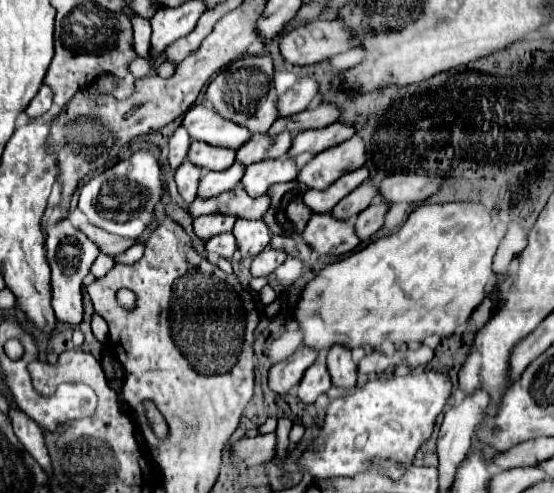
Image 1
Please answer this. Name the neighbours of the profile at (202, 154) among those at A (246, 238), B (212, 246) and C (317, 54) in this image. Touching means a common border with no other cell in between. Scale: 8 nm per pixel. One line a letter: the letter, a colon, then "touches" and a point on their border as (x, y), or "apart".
A: apart
B: apart
C: apart

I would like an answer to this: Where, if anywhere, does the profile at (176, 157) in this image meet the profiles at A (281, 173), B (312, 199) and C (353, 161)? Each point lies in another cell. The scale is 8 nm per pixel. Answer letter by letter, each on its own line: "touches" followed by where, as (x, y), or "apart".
A: apart
B: apart
C: apart

